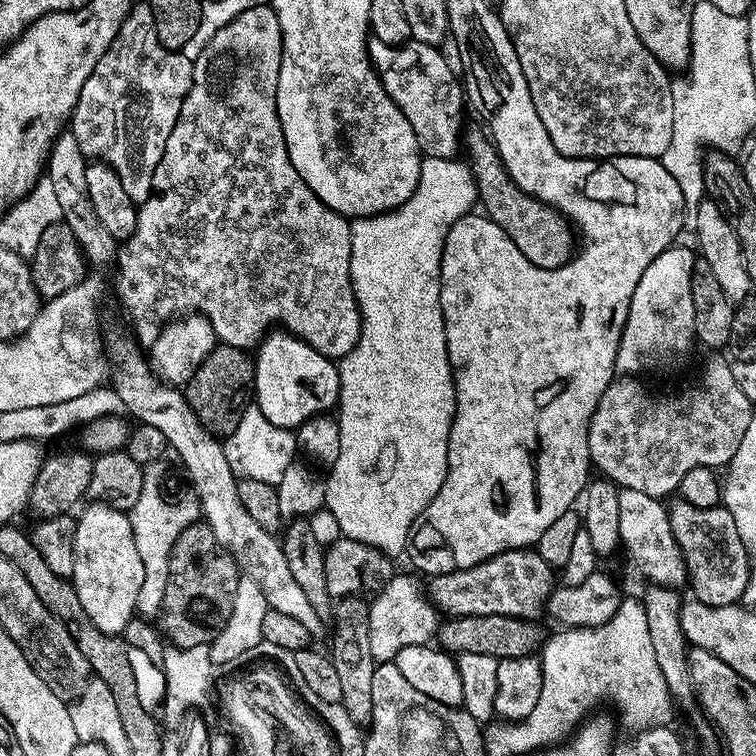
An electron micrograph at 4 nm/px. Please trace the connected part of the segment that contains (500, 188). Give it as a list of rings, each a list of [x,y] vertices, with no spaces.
[[[468,126],[463,129],[462,148],[465,153],[468,151],[466,160],[476,179],[478,200],[483,211],[514,240],[514,245],[530,262],[542,268],[561,268],[574,255],[573,225],[553,205],[526,194],[509,178],[491,135],[483,127],[480,128]]]

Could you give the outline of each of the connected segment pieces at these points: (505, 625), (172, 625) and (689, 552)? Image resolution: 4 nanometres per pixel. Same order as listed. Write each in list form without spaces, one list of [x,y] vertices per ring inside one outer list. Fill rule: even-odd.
[[[466,615],[449,617],[437,628],[436,642],[448,655],[480,654],[497,660],[526,657],[539,651],[548,630],[539,621],[510,618],[508,615]]]
[[[194,522],[186,526],[174,542],[172,556],[169,558],[166,594],[162,598],[158,615],[158,622],[168,635],[167,643],[177,648],[203,648],[211,645],[214,637],[220,633],[220,626],[230,620],[233,610],[228,606],[234,606],[234,594],[238,590],[241,575],[230,550],[226,550],[226,546],[214,538],[214,530],[210,530],[208,524]],[[196,596],[212,602],[208,604],[208,612],[204,610],[204,614],[201,614],[186,610],[186,600]]]
[[[676,498],[671,501],[668,508],[670,526],[674,530],[674,538],[678,538],[678,546],[684,555],[684,561],[688,567],[688,584],[692,588],[691,595],[702,601],[706,606],[730,606],[740,604],[743,592],[746,590],[751,574],[751,562],[748,560],[747,550],[739,537],[738,528],[734,524],[734,518],[723,506],[714,508],[699,508],[690,506],[690,502]]]

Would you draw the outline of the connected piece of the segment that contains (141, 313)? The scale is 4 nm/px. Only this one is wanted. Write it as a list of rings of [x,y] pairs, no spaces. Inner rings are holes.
[[[257,2],[253,8],[246,10],[242,14],[238,14],[226,26],[222,26],[222,30],[218,30],[214,34],[214,38],[210,38],[210,42],[206,42],[206,46],[198,53],[195,53],[192,60],[192,85],[186,94],[186,98],[182,102],[182,110],[178,114],[178,118],[174,122],[174,130],[170,130],[170,138],[166,138],[166,150],[162,150],[162,162],[158,162],[158,166],[154,170],[154,178],[152,179],[152,190],[148,196],[139,205],[136,213],[136,228],[132,231],[132,235],[119,245],[118,255],[114,261],[114,269],[116,268],[116,292],[120,295],[120,300],[124,303],[126,311],[132,315],[132,320],[136,323],[136,332],[146,342],[152,342],[159,335],[161,329],[173,318],[183,317],[189,313],[201,313],[212,324],[216,331],[217,341],[221,344],[229,344],[235,348],[252,350],[259,345],[264,339],[266,333],[273,326],[279,326],[281,329],[287,330],[298,339],[304,340],[310,346],[314,346],[314,350],[318,350],[323,356],[329,356],[334,361],[339,361],[341,356],[350,354],[350,350],[354,350],[354,346],[360,337],[360,307],[356,301],[356,294],[352,289],[352,275],[350,274],[350,246],[352,245],[352,225],[349,217],[341,216],[340,213],[330,210],[316,196],[312,189],[306,184],[300,174],[294,170],[294,162],[290,162],[290,154],[286,146],[286,138],[282,134],[282,126],[278,122],[278,110],[276,109],[276,95],[278,94],[278,74],[282,70],[282,26],[278,26],[278,14],[274,14],[274,10],[264,2]]]

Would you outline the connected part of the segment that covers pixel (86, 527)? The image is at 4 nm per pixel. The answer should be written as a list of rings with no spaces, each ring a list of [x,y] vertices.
[[[103,502],[89,505],[76,520],[74,574],[70,579],[90,622],[106,634],[120,636],[137,615],[138,590],[143,580],[142,559],[135,546],[129,513]]]

